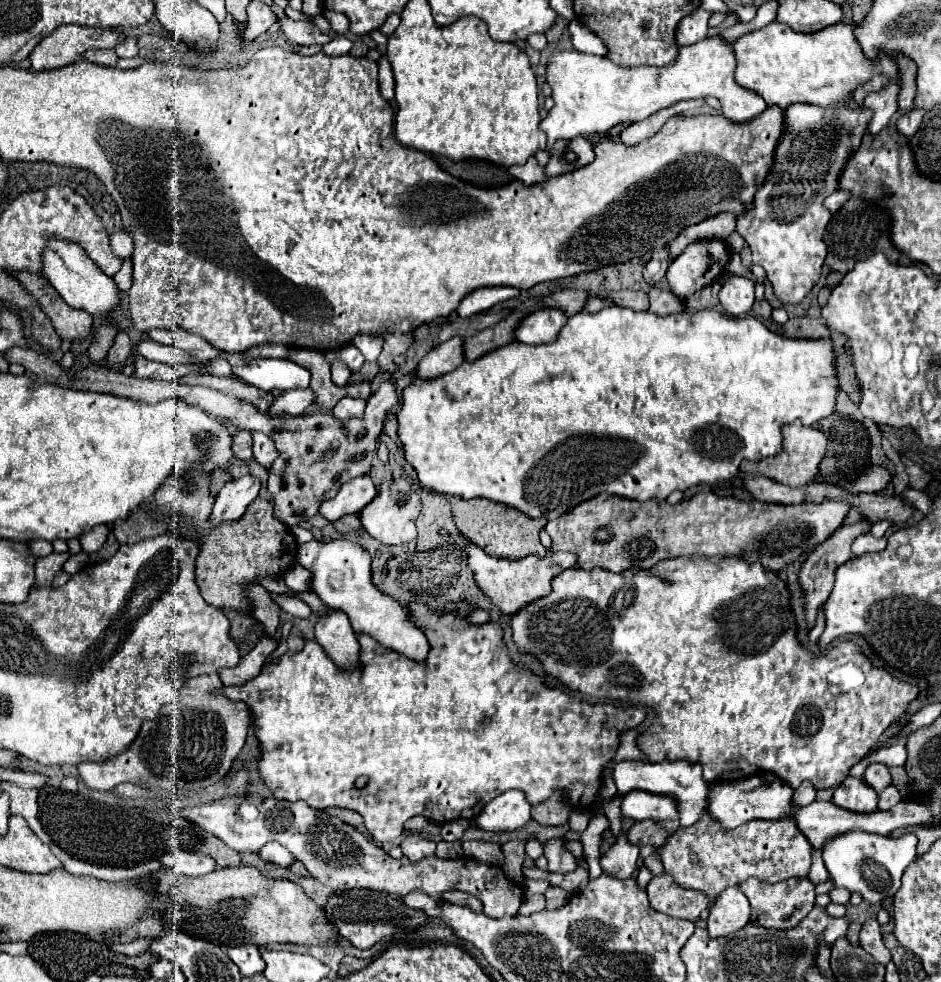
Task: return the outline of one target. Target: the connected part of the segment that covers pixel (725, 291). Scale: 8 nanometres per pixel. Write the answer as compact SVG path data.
M730 276L722 282L720 304L730 316L744 316L754 304L754 282L744 276Z

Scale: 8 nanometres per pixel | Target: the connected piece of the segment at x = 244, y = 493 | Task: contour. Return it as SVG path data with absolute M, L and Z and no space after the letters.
M246 474L242 478L230 480L218 492L218 498L210 516L212 524L242 518L246 506L258 496L258 492L260 492L260 480L254 474Z

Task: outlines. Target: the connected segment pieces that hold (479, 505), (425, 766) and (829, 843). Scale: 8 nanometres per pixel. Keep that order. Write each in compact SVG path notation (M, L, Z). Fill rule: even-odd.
M452 496L452 514L458 530L478 548L488 552L490 556L496 558L524 558L524 556L546 556L548 550L540 542L540 530L546 526L548 520L544 518L530 518L522 514L516 508L510 508L506 504L496 504L494 500L488 498L472 498L472 500L462 500Z
M416 602L416 604L410 604L408 608L412 608L410 612L410 616L412 616L412 622L416 624L416 628L420 628L424 634L426 634L426 638L428 638L428 644L430 644L430 652L428 652L428 656L426 656L426 660L424 662L416 662L416 660L410 660L410 658L406 658L406 656L402 656L402 654L398 654L398 652L394 652L394 650L388 650L388 648L384 648L382 644L378 644L376 640L372 640L372 636L368 636L368 634L364 634L364 632L356 632L356 638L358 638L358 644L360 644L360 666L358 668L354 668L354 670L338 670L336 668L336 664L328 658L328 654L324 654L324 650L320 648L320 644L316 644L316 640L306 640L304 642L304 648L300 650L300 652L292 652L292 650L288 650L284 656L280 656L280 658L276 658L276 660L268 660L268 662L264 662L264 666L262 666L262 672L256 676L256 678L252 678L252 680L248 680L246 684L242 684L242 686L224 686L224 688L220 688L220 690L214 690L214 692L220 692L220 694L224 694L226 698L230 698L230 700L236 700L236 702L244 702L246 706L248 706L248 710L250 710L250 714L252 714L252 724L254 724L254 734L256 734L256 740L258 740L258 748L260 748L260 760L258 760L258 772L260 772L260 778L262 778L262 782L272 790L272 794L274 794L274 798L278 798L278 800L288 800L288 802L298 802L298 800L304 800L310 808L316 808L316 810L326 810L326 808L348 808L348 810L354 810L354 812L358 812L362 818L364 818L364 826L366 826L366 830L374 836L374 840L376 842L392 842L392 840L396 840L402 832L404 832L404 822L406 820L410 820L412 816L424 816L424 818L428 818L428 820L432 820L434 824L444 824L444 822L450 822L450 820L456 820L456 818L466 818L466 820L470 820L472 816L478 816L480 814L480 810L484 808L484 804L488 804L492 798L496 798L498 794L502 794L502 792L506 792L506 790L522 790L524 794L526 794L526 798L530 800L530 804L532 806L538 806L540 802L544 802L544 800L548 800L556 790L560 790L562 794L566 794L566 798L568 798L568 802L572 804L572 808L576 808L576 810L592 810L594 808L594 804L596 804L596 800L598 800L598 792L600 792L600 786L602 786L602 782L600 782L600 774L598 774L598 778L594 778L594 780L590 780L588 778L588 770L600 770L600 768L604 768L604 764L608 764L608 760L612 760L614 758L614 754L616 754L616 750L618 750L618 744L620 744L620 734L624 732L624 730L632 730L632 728L638 728L642 722L644 722L644 718L646 718L646 710L644 708L632 708L632 706L628 706L628 708L624 708L624 706L612 706L612 704L596 704L596 706L590 706L588 702L584 702L584 700L580 700L578 696L570 696L570 694L566 694L564 690L558 690L558 688L550 688L550 686L546 686L544 684L544 680L538 676L538 674L534 674L532 670L528 670L528 668L524 668L524 666L518 666L510 656L508 656L508 650L506 650L506 644L502 642L504 640L504 630L502 630L502 626L498 624L498 622L486 622L486 624L468 624L468 616L460 616L458 612L440 612L440 610L432 610L432 608L428 608L428 604L422 604L422 602ZM362 774L366 774L368 778L370 778L370 782L368 782L368 786L366 788L356 788L356 778L358 776L362 776Z
M852 830L828 838L822 848L822 858L838 888L860 892L866 902L874 904L884 898L892 898L898 892L904 870L916 858L916 842L918 840L912 834L892 838L892 836L876 836L876 834Z

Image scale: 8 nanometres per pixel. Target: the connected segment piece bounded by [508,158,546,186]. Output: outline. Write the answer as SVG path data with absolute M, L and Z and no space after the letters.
M530 158L530 160L528 160L526 164L522 164L522 166L510 166L508 172L510 172L514 178L522 180L526 186L538 184L538 182L542 182L542 180L546 178L544 168L538 166L538 162L536 162L534 158Z

